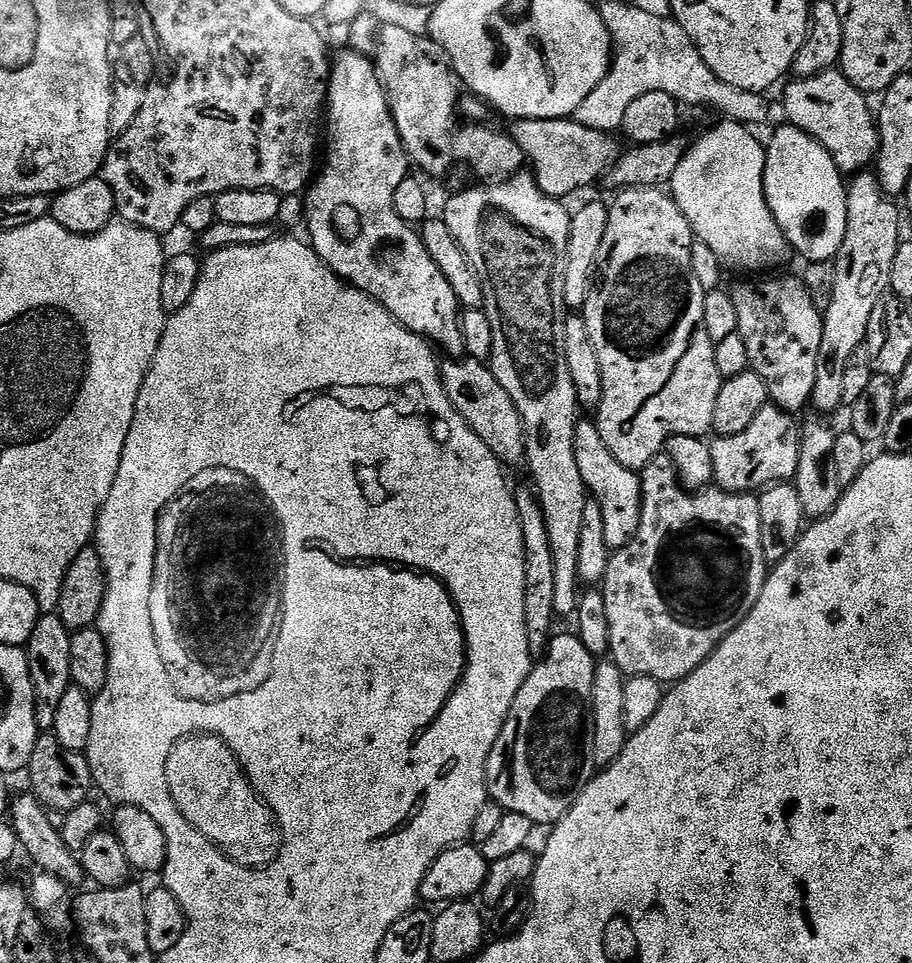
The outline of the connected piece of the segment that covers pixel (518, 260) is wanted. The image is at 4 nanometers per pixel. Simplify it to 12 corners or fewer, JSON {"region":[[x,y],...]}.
{"region":[[532,174],[450,197],[490,367],[524,423],[554,556],[580,605],[590,499],[564,349],[572,217]]}

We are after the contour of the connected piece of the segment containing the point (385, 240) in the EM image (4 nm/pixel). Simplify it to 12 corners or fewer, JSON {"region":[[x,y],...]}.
{"region":[[365,53],[331,57],[303,197],[331,272],[441,353],[462,309],[398,218],[410,161]]}

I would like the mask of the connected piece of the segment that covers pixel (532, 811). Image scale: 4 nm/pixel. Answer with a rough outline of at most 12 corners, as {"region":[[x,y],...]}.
{"region":[[553,635],[490,750],[488,795],[554,826],[596,775],[597,661]]}

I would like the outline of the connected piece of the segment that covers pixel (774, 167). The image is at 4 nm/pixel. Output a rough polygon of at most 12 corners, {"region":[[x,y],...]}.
{"region":[[783,126],[764,202],[805,261],[846,238],[846,180],[819,142]]}

